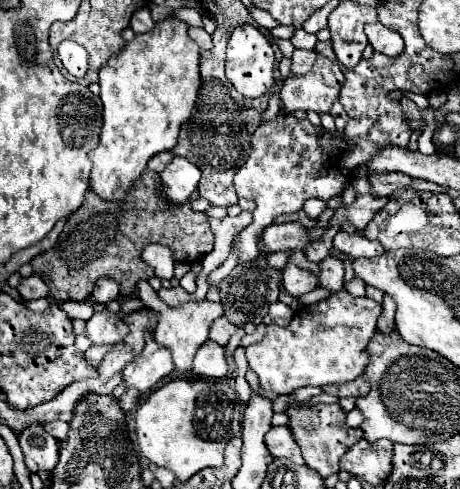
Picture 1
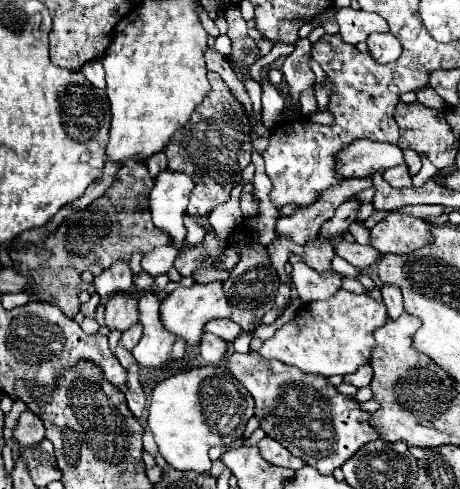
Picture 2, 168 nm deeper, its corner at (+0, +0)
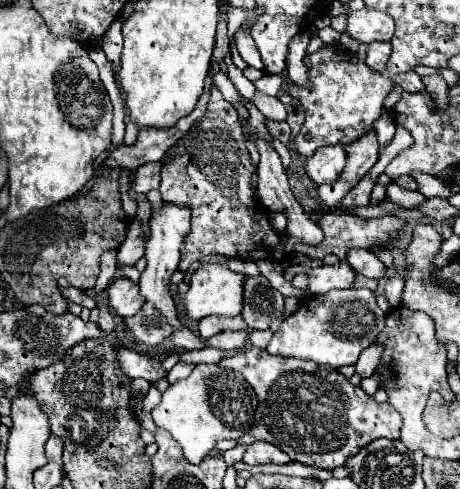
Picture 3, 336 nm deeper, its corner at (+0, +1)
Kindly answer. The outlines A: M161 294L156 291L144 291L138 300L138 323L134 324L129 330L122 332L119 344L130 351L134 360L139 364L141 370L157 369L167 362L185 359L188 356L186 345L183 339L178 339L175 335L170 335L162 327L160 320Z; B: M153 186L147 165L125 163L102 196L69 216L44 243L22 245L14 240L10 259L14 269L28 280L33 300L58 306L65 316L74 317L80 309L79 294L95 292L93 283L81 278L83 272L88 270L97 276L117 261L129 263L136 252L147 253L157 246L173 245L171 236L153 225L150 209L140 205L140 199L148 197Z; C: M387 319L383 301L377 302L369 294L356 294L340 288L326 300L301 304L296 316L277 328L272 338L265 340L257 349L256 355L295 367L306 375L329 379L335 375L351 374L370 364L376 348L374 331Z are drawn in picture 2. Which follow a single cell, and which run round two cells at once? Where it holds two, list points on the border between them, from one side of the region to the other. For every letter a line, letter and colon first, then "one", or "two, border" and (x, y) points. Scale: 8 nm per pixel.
A: two, border (138, 323), (141, 325), (141, 336), (138, 342), (129, 350)
B: one
C: one

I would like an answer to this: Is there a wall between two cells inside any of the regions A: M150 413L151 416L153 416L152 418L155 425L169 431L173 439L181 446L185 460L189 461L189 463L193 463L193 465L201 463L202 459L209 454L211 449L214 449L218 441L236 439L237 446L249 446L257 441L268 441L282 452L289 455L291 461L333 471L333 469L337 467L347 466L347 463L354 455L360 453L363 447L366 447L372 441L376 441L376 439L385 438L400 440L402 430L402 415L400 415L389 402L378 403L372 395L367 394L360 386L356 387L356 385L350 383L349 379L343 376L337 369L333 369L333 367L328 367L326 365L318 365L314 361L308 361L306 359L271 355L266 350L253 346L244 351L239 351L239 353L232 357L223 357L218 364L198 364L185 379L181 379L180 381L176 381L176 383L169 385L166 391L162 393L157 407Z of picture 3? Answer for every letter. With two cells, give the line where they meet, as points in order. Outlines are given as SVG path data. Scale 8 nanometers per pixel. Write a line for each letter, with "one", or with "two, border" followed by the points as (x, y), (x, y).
A: two, border (217, 364), (240, 372), (253, 388), (257, 397), (252, 424), (244, 434), (236, 439)

